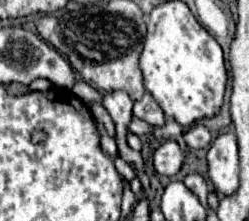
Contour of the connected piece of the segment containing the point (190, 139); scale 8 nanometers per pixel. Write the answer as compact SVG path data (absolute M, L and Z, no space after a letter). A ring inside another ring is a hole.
M193 124L189 130L183 134L185 142L189 148L207 148L211 142L211 132L203 124Z

